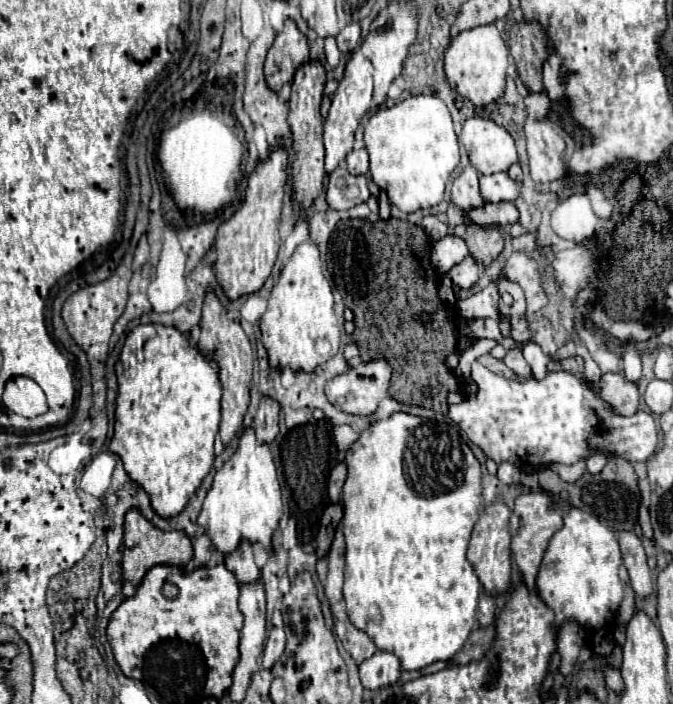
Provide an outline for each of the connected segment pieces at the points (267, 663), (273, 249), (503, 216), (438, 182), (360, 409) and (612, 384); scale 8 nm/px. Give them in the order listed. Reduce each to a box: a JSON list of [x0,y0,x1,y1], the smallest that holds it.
[[261,627,285,669],[215,145,289,299],[467,201,519,227],[365,95,459,213],[325,361,391,417],[597,373,639,417]]

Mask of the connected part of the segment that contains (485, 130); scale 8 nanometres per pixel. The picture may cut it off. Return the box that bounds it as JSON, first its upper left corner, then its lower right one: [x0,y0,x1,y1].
[461,119,517,175]

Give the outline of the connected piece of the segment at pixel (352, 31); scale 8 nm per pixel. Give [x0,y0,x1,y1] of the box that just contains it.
[337,21,361,53]

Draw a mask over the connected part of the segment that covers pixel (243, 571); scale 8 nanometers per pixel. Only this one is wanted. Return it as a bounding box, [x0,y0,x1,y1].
[223,539,261,583]

